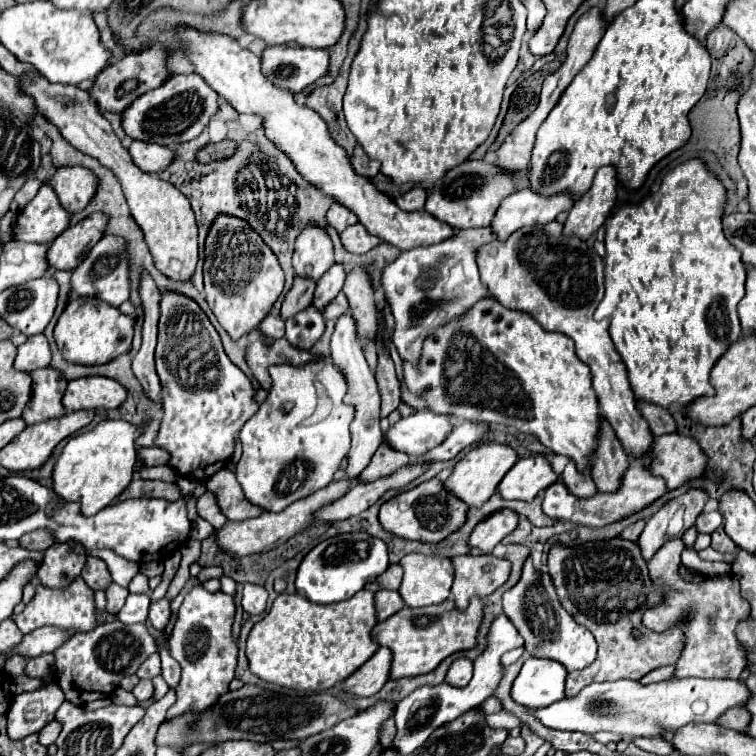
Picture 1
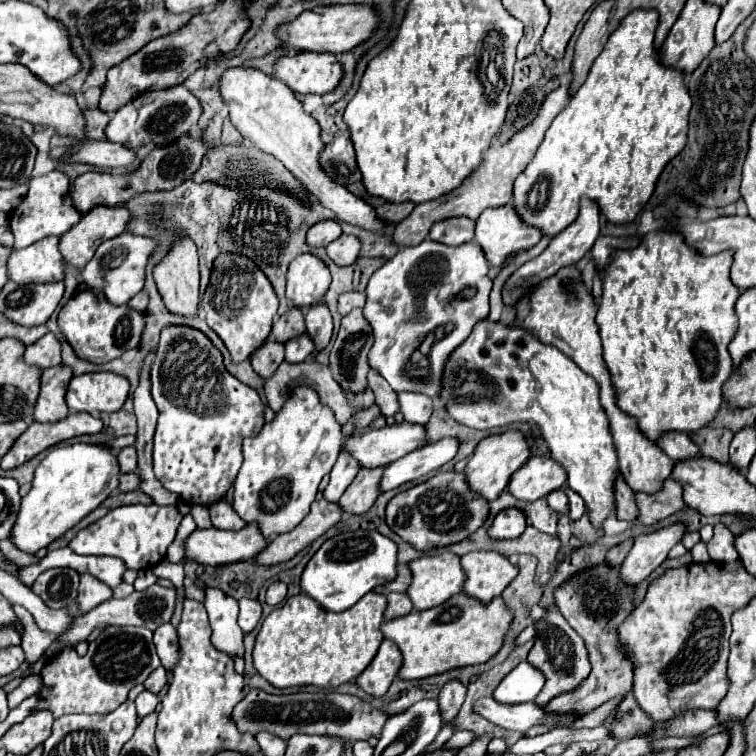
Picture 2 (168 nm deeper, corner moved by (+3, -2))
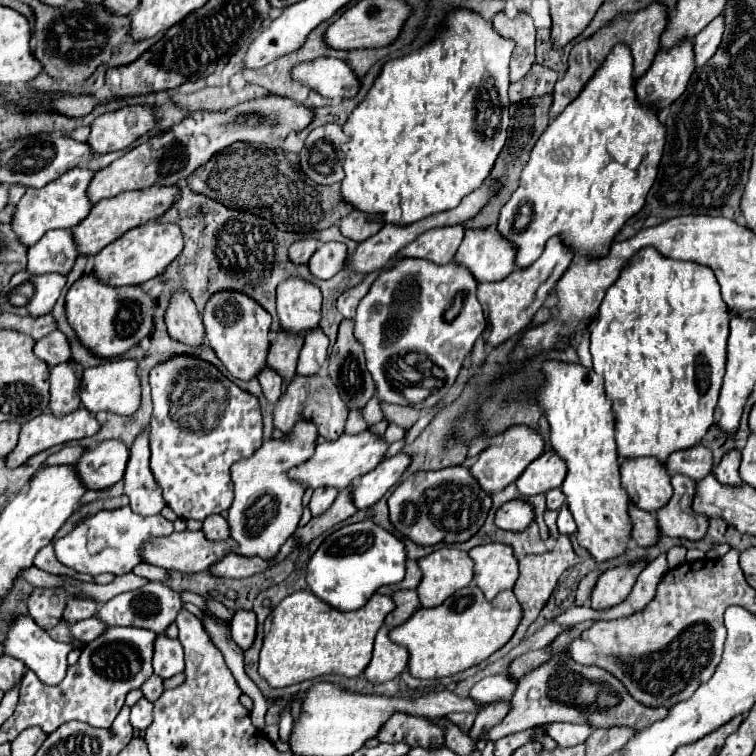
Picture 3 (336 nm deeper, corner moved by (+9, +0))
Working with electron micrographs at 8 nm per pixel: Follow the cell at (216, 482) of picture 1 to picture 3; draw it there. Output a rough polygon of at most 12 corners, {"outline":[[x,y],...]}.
{"outline":[[222,514],[204,520],[204,534],[210,540],[230,536],[230,526]]}

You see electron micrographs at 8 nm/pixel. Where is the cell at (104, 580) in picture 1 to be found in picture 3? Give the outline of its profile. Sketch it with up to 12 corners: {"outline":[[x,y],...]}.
{"outline":[[70,596],[64,618],[82,620],[98,612],[88,596]]}

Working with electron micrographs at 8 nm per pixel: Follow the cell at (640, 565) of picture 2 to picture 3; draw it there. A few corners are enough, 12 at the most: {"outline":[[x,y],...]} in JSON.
{"outline":[[646,560],[620,564],[598,578],[592,608],[624,602]]}

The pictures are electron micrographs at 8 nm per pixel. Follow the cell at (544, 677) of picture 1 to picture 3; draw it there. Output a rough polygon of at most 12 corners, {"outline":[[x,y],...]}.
{"outline":[[510,674],[486,676],[470,690],[482,704],[508,702],[518,682]]}

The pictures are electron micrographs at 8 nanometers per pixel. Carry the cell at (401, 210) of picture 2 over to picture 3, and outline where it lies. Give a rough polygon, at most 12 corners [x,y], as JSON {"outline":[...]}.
{"outline":[[354,210],[342,218],[340,232],[364,242],[384,226],[382,218],[370,218]]}

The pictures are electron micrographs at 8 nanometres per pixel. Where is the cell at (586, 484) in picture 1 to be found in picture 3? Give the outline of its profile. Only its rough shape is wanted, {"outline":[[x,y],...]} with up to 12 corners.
{"outline":[[568,504],[558,512],[558,530],[568,536],[576,532],[576,522]]}

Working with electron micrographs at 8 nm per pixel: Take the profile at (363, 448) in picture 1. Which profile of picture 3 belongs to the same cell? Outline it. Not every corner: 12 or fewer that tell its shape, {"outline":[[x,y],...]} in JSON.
{"outline":[[338,488],[314,490],[310,504],[312,516],[326,512],[338,496]]}

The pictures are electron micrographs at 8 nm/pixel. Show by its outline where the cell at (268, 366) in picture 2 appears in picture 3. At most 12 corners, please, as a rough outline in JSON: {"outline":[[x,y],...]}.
{"outline":[[270,366],[258,372],[262,392],[274,404],[282,394],[282,376]]}

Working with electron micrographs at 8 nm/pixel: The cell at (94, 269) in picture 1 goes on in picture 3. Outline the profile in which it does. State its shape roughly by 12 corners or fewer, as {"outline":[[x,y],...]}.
{"outline":[[148,222],[94,256],[110,286],[156,278],[182,252],[176,224]]}

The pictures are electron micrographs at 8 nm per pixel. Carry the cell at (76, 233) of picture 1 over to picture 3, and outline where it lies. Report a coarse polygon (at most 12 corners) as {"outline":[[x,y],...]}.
{"outline":[[172,188],[100,200],[72,228],[78,254],[98,254],[130,228],[158,218]]}

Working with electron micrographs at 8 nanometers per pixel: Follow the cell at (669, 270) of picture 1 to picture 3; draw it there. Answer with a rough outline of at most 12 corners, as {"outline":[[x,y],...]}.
{"outline":[[642,248],[590,326],[622,458],[698,444],[730,310]]}

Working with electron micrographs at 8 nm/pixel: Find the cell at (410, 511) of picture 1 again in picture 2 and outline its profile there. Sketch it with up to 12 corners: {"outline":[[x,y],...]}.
{"outline":[[462,472],[396,494],[388,526],[416,550],[466,540],[488,500]]}

